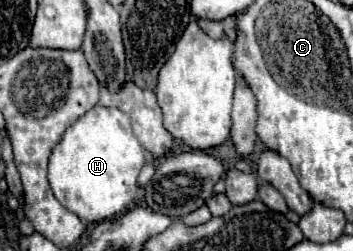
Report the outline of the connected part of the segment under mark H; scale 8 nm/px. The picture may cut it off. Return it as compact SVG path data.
M96 105L72 123L52 147L48 181L54 197L80 219L104 221L122 215L138 193L136 179L144 165L144 149L132 133L128 115L116 107Z

